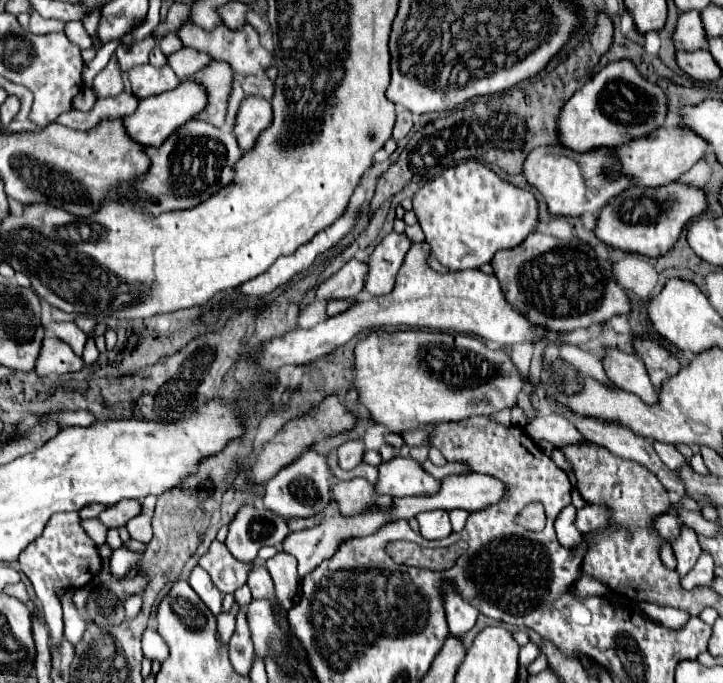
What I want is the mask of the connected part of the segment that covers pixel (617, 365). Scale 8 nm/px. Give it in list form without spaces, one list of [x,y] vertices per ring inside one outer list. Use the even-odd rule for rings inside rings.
[[[610,349],[610,359],[604,359],[604,369],[608,369],[608,379],[628,393],[638,395],[644,403],[658,403],[658,391],[650,383],[650,375],[644,363],[636,355],[628,355]]]

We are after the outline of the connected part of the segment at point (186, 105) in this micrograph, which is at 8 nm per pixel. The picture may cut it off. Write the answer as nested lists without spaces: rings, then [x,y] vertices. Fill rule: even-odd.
[[[190,79],[190,81],[184,81],[182,85],[178,85],[176,89],[170,89],[170,91],[164,91],[160,95],[152,95],[152,97],[140,99],[138,109],[132,115],[124,117],[124,127],[126,127],[128,135],[134,141],[138,141],[142,145],[158,147],[178,127],[182,127],[184,123],[192,121],[198,113],[202,113],[206,109],[206,103],[208,103],[208,91],[202,87],[202,83]]]

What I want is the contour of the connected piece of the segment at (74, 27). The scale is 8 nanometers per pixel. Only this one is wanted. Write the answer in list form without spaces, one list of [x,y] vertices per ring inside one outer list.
[[[70,21],[70,23],[66,23],[64,33],[66,33],[66,37],[68,37],[74,45],[78,45],[80,49],[92,47],[92,39],[90,39],[90,35],[84,31],[84,27],[82,27],[80,21]]]

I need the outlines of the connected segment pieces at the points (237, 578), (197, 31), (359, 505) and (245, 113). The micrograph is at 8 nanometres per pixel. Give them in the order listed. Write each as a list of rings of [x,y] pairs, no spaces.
[[[214,541],[208,549],[208,553],[204,553],[200,557],[200,567],[204,567],[214,585],[222,591],[222,593],[234,593],[238,587],[242,587],[252,571],[252,567],[256,567],[254,563],[238,563],[238,559],[234,559],[234,555],[230,555],[228,547],[220,541]]]
[[[190,16],[180,27],[177,29],[177,34],[181,39],[184,46],[198,49],[198,51],[206,51],[208,55],[212,55],[212,59],[216,61],[226,61],[236,75],[258,75],[258,73],[264,73],[270,65],[272,65],[272,53],[268,53],[260,39],[258,39],[258,33],[252,25],[246,25],[244,29],[240,31],[232,31],[228,29],[226,25],[220,25],[218,29],[212,29],[212,31],[204,31],[197,25],[194,25],[190,21]]]
[[[354,477],[350,481],[340,481],[334,487],[334,499],[340,503],[340,513],[344,517],[350,517],[360,513],[368,505],[391,505],[393,497],[376,495],[374,487],[366,479]]]
[[[246,97],[240,105],[234,135],[244,151],[254,147],[258,135],[272,123],[272,107],[264,97]]]

